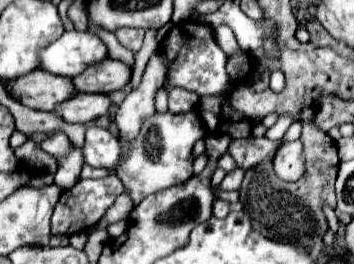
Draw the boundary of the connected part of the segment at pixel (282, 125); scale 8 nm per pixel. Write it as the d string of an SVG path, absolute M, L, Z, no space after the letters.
M284 114L282 117L278 117L278 121L276 121L276 123L274 123L274 125L268 129L266 137L268 137L268 139L280 139L280 137L286 133L292 122L293 119L288 114Z

